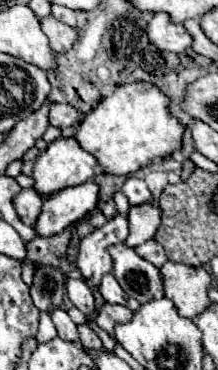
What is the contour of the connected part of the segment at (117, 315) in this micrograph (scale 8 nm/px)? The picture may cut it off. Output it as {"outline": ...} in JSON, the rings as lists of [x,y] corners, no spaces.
{"outline":[[[104,304],[100,314],[96,316],[96,322],[98,326],[108,332],[110,336],[114,336],[114,326],[116,324],[122,324],[122,322],[130,322],[130,318],[134,316],[134,312],[126,306],[114,306],[114,304]]]}

